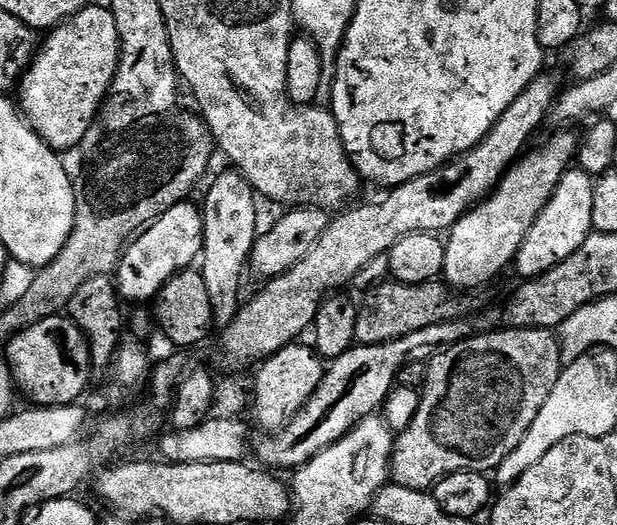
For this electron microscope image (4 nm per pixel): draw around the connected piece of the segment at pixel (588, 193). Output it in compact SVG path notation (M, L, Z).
M570 169L566 171L551 201L541 210L541 215L531 225L523 245L519 249L515 260L515 268L521 274L522 280L534 279L543 273L547 273L555 265L567 261L583 241L593 231L591 221L591 197L593 196L594 176L588 175L586 171L580 169Z

